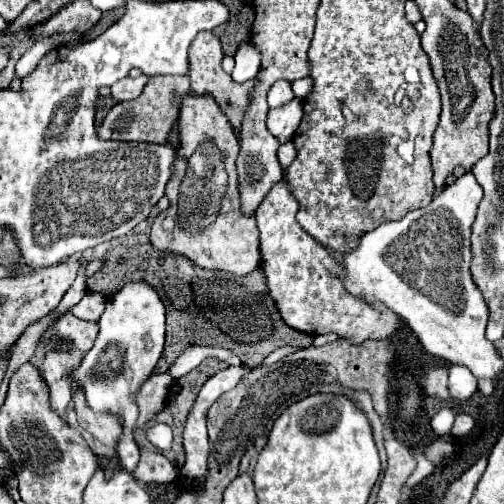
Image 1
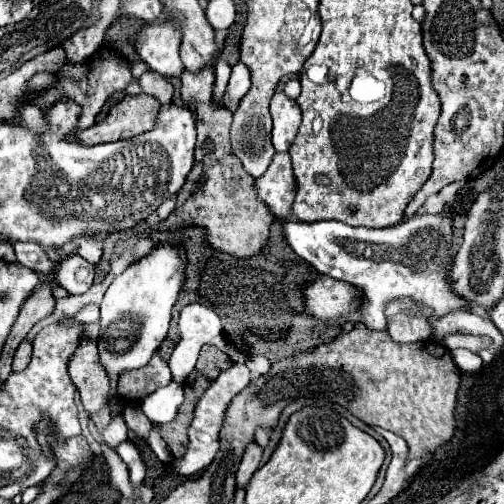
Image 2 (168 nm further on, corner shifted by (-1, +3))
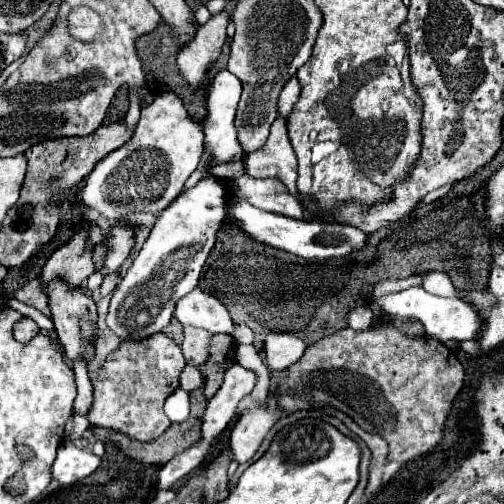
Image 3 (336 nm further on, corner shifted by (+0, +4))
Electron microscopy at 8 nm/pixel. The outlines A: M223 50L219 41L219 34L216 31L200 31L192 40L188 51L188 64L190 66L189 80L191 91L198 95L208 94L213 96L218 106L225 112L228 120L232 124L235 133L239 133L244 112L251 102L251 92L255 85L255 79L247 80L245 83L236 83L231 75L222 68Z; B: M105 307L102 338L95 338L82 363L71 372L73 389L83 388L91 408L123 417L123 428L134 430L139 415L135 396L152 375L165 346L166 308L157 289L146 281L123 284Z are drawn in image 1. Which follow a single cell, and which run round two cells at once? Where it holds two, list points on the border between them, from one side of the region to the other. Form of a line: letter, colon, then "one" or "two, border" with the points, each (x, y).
A: one
B: one

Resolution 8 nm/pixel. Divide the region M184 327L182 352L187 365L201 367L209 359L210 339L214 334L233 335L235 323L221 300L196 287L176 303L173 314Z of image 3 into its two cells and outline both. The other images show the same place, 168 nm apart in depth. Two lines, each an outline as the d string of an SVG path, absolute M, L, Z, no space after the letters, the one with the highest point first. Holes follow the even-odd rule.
M198 287L178 300L173 316L183 327L203 328L213 335L233 335L235 328L221 300Z
M184 327L182 352L187 365L201 367L209 359L213 334L203 328Z

